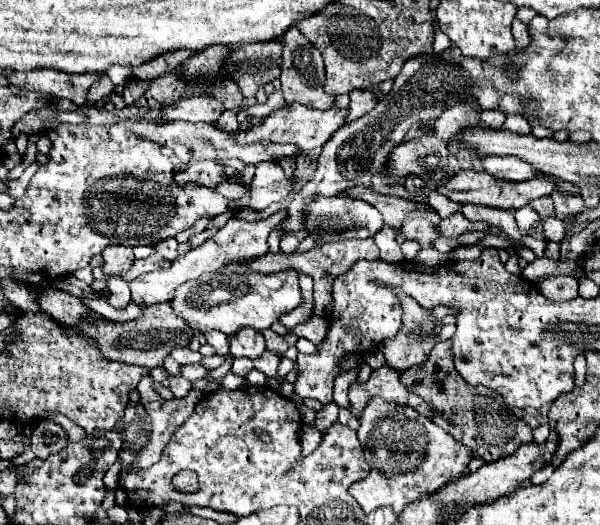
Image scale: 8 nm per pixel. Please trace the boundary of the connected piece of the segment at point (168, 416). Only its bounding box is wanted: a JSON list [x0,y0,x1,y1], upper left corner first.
[130,377,202,469]

